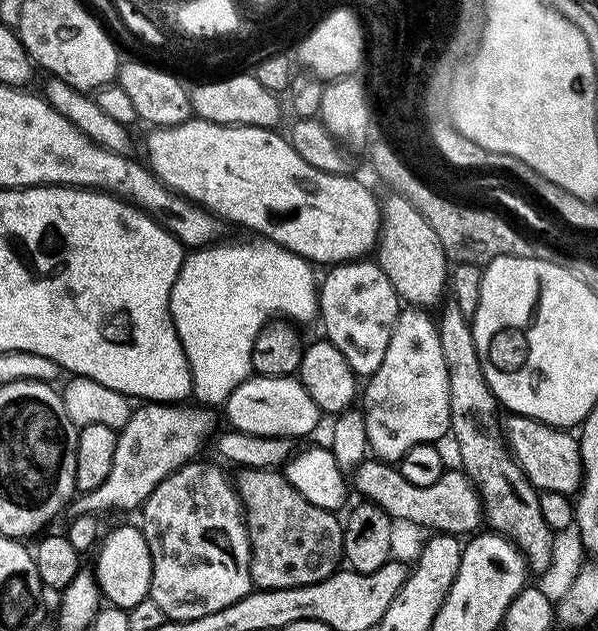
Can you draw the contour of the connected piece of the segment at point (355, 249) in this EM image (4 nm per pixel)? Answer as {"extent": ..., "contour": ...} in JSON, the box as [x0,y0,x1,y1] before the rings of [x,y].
{"extent":[145,117,381,265],"contour":[[[192,117],[185,120],[181,125],[172,127],[157,127],[148,130],[147,135],[147,156],[145,162],[151,168],[151,172],[158,177],[169,190],[176,191],[179,195],[184,195],[190,203],[196,203],[197,206],[203,207],[212,215],[219,216],[220,220],[231,223],[240,223],[243,227],[248,227],[251,233],[264,239],[270,239],[271,242],[281,245],[287,251],[293,252],[294,255],[300,255],[302,259],[310,261],[312,264],[327,263],[334,265],[336,263],[346,263],[349,259],[362,259],[368,254],[367,251],[374,245],[375,239],[381,235],[381,203],[375,195],[363,183],[358,183],[355,179],[350,179],[350,174],[344,173],[334,175],[325,173],[321,169],[313,169],[310,161],[290,143],[287,139],[282,139],[278,130],[270,127],[238,127],[236,123],[214,123],[208,119]]]}

